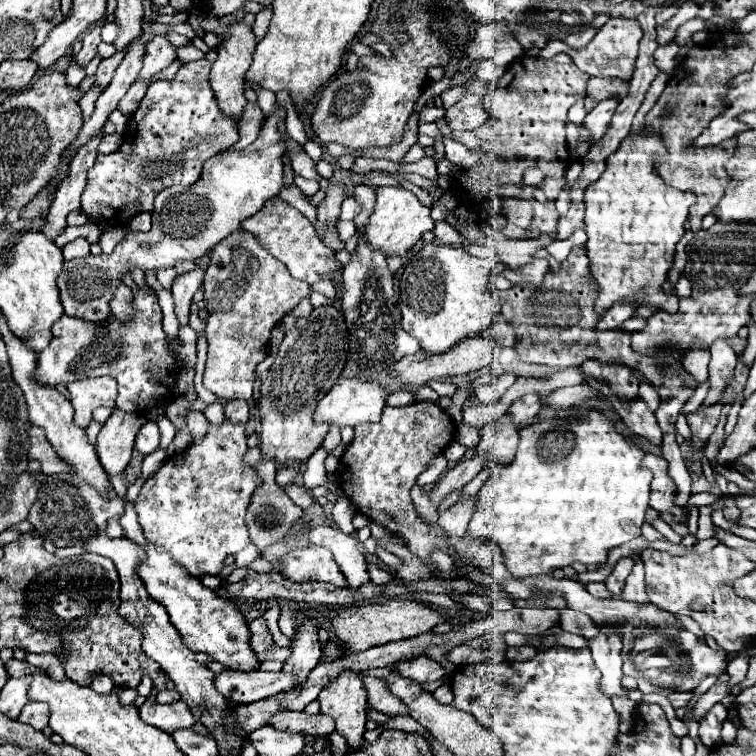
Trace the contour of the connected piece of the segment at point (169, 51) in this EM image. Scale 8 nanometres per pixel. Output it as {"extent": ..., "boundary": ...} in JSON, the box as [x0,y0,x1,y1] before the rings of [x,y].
{"extent":[140,35,176,79],"boundary":[[[156,35],[146,45],[144,67],[140,71],[140,77],[142,79],[150,79],[152,75],[156,75],[164,67],[168,67],[174,59],[176,59],[176,47],[172,47],[172,43],[164,35]]]}

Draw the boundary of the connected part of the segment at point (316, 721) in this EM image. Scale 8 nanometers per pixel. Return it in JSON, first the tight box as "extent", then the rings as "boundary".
{"extent":[270,711,334,737],"boundary":[[[286,711],[286,713],[278,713],[272,717],[270,721],[274,727],[278,729],[286,729],[290,733],[298,731],[310,737],[328,737],[334,731],[334,719],[330,719],[330,715],[308,715],[308,713],[294,713],[294,711]]]}

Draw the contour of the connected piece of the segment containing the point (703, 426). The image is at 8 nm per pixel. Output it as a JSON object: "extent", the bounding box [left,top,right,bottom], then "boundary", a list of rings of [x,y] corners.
{"extent":[686,403,722,447],"boundary":[[[714,403],[708,405],[704,409],[698,409],[694,413],[686,413],[686,419],[692,427],[692,443],[694,447],[702,447],[706,443],[706,439],[712,435],[714,427],[718,425],[718,417],[720,417],[720,409],[722,403]]]}

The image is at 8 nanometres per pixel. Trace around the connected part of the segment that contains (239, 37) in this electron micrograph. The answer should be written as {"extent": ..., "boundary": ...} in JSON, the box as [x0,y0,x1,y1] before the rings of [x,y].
{"extent":[202,15,256,119],"boundary":[[[206,15],[204,23],[202,23],[202,29],[206,33],[216,33],[216,35],[222,35],[222,41],[218,43],[216,47],[216,61],[214,61],[214,67],[210,71],[210,83],[212,83],[212,89],[214,89],[214,95],[218,99],[218,105],[220,109],[234,117],[234,119],[240,119],[242,115],[242,109],[246,105],[246,97],[244,97],[244,75],[246,71],[250,69],[252,65],[252,53],[254,53],[254,47],[256,47],[256,39],[254,39],[254,33],[250,31],[250,27],[246,27],[240,19],[232,21],[230,25],[220,25],[218,19],[214,19],[212,15]]]}

